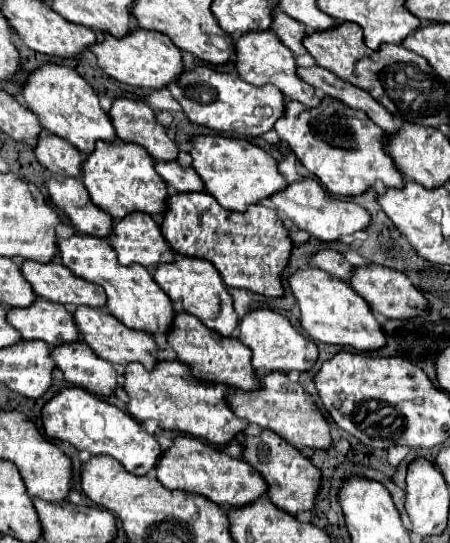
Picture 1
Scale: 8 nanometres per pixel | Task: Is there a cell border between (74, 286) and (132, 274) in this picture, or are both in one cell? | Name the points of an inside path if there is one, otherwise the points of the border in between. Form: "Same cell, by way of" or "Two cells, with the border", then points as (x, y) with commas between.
Two cells, with the border (61, 262), (67, 269), (75, 273), (77, 277), (85, 278), (87, 281), (100, 285), (104, 289), (106, 295), (104, 308)

